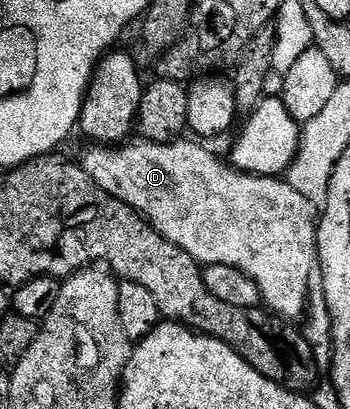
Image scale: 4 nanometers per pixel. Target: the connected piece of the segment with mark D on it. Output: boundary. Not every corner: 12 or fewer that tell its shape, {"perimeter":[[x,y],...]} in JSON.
{"perimeter":[[185,140],[79,164],[202,266],[304,318],[314,206]]}

